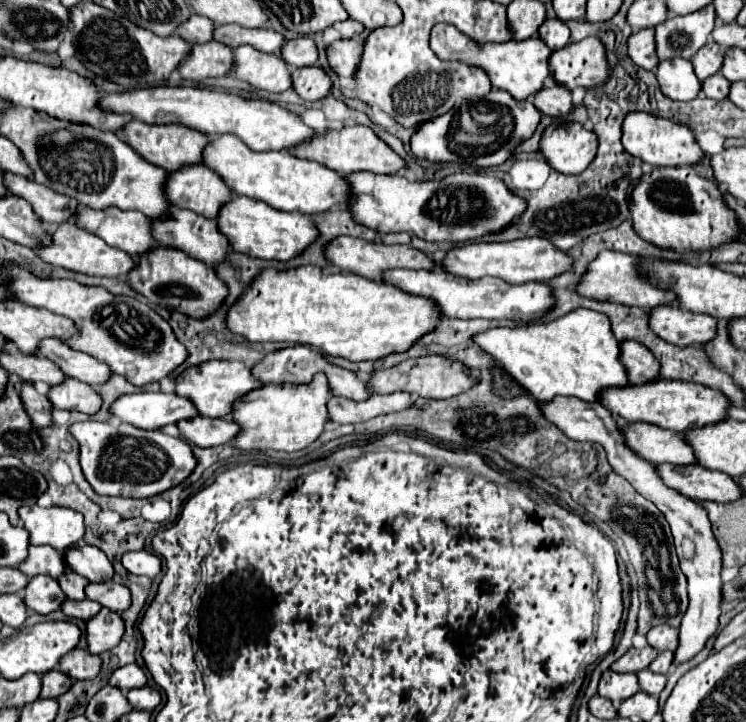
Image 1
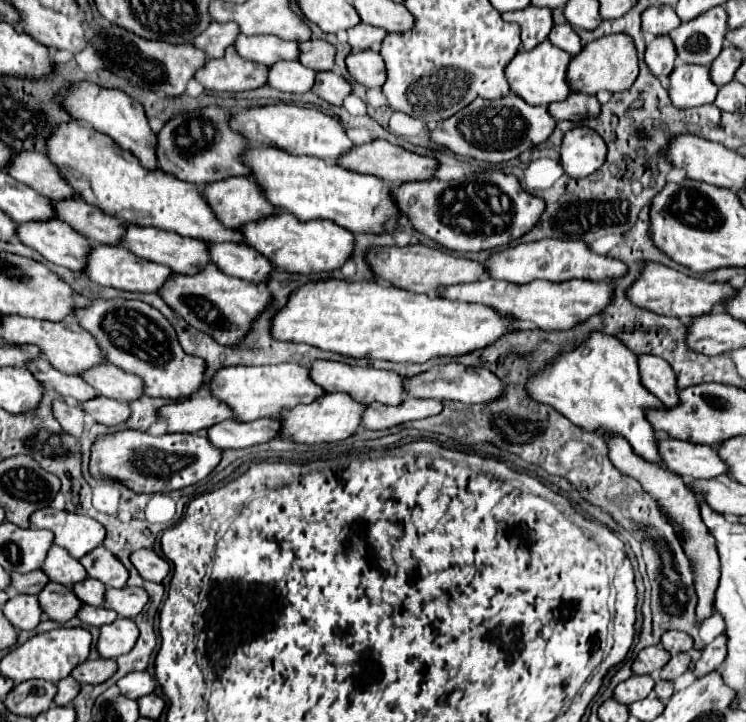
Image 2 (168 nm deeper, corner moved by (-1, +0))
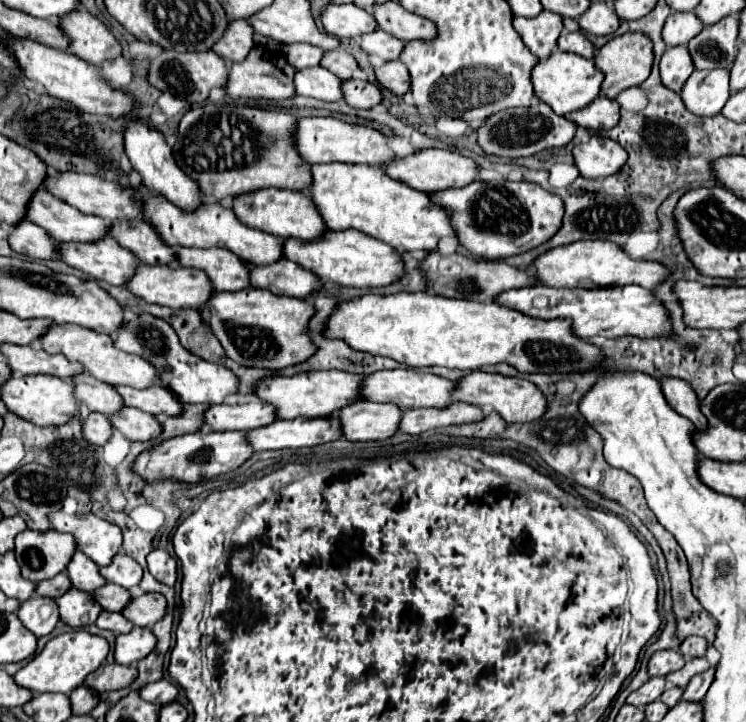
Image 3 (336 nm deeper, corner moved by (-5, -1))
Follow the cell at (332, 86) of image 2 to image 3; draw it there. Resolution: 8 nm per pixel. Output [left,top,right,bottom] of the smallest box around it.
[341,80,381,108]

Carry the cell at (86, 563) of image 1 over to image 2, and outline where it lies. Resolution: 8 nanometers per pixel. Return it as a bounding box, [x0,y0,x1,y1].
[87,547,129,587]

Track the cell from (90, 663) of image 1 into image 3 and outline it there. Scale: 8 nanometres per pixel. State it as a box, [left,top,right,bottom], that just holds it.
[85,662,137,694]

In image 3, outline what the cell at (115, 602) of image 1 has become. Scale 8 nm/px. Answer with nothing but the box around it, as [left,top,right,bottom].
[123,592,165,626]

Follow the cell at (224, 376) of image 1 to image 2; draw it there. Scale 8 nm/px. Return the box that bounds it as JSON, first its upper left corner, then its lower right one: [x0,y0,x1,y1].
[211,363,325,421]

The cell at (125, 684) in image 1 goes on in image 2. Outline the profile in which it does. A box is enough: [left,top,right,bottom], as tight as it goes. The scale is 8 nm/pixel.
[117,671,155,699]

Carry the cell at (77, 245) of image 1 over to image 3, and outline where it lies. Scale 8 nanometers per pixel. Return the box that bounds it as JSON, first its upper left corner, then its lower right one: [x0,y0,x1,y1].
[125,262,213,308]

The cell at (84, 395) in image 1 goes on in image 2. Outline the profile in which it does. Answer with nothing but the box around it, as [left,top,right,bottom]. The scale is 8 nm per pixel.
[83,397,131,427]

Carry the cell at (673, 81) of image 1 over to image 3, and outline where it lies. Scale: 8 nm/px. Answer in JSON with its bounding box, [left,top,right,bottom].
[681,70,729,116]

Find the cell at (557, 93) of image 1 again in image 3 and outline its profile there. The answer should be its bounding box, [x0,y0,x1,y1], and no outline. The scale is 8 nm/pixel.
[565,96,619,132]

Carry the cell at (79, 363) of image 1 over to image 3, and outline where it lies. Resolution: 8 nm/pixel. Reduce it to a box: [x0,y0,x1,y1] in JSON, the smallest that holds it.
[115,384,181,416]

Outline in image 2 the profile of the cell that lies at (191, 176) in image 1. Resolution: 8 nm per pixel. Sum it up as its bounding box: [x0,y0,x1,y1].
[205,177,275,229]

